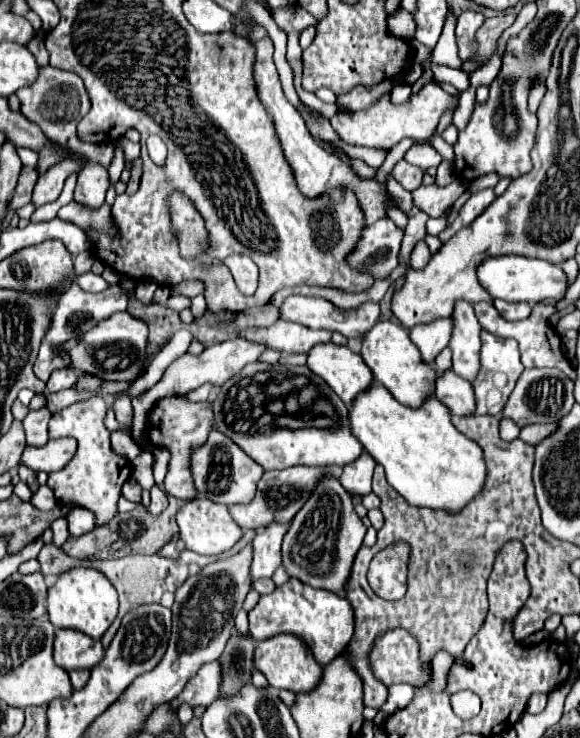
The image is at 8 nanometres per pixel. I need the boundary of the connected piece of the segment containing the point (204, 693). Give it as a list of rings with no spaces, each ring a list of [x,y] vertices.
[[[216,660],[216,662],[204,664],[200,672],[196,672],[192,680],[188,680],[188,684],[184,686],[184,692],[180,692],[180,696],[176,696],[176,700],[170,702],[172,712],[178,712],[180,704],[188,704],[192,708],[210,706],[218,698],[220,682],[222,682],[220,662]]]

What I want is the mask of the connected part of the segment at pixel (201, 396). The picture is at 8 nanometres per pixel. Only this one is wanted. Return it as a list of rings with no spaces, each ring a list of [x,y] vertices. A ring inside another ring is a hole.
[[[204,384],[204,386],[200,386],[200,388],[192,390],[192,392],[188,392],[188,398],[190,398],[192,402],[198,402],[198,400],[208,400],[214,388],[216,388],[214,384]]]

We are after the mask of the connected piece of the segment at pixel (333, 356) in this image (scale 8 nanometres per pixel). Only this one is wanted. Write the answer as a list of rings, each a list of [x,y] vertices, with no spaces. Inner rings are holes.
[[[332,342],[312,348],[308,352],[306,366],[316,372],[316,376],[326,380],[346,406],[352,406],[354,396],[372,384],[372,372],[360,354]]]

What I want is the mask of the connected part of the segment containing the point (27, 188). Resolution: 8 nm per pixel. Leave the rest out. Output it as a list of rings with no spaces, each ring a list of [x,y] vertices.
[[[24,166],[22,172],[20,172],[20,178],[18,178],[18,184],[16,184],[16,192],[12,194],[12,200],[8,202],[8,212],[12,212],[12,210],[16,210],[16,208],[20,208],[20,206],[30,202],[36,180],[38,180],[36,168]]]

